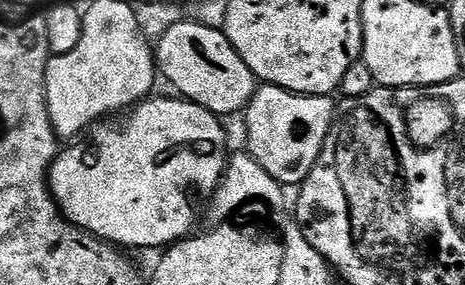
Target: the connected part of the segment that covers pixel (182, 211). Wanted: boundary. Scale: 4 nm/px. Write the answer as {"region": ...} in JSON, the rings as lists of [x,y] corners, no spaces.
{"region":[[[161,96],[153,99],[146,98],[133,105],[120,118],[106,118],[94,124],[93,137],[85,148],[77,144],[66,152],[65,149],[58,151],[49,169],[49,191],[62,216],[77,225],[82,233],[96,236],[110,246],[122,244],[125,248],[164,250],[186,239],[194,231],[189,188],[206,188],[207,193],[215,193],[229,163],[231,149],[225,141],[222,117],[184,98],[168,100]]]}

